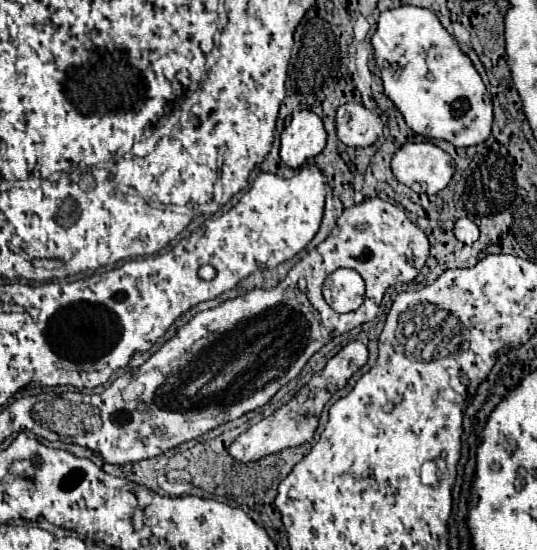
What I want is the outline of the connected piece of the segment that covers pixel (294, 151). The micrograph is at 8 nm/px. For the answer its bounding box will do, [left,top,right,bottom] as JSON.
[280,110,326,168]

